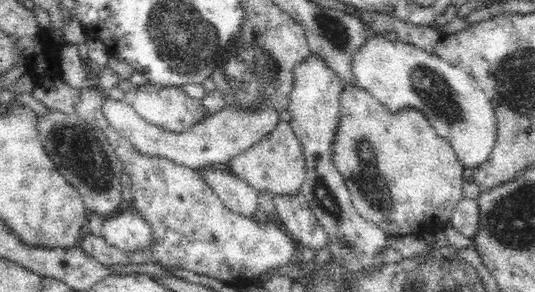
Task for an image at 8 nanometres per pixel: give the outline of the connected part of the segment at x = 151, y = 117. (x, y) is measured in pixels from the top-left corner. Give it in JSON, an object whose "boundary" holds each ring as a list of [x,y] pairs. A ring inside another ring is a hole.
{"boundary":[[[146,81],[141,86],[125,92],[123,99],[148,124],[159,126],[171,133],[185,131],[210,116],[203,108],[200,99],[186,95],[180,86],[160,86]]]}

